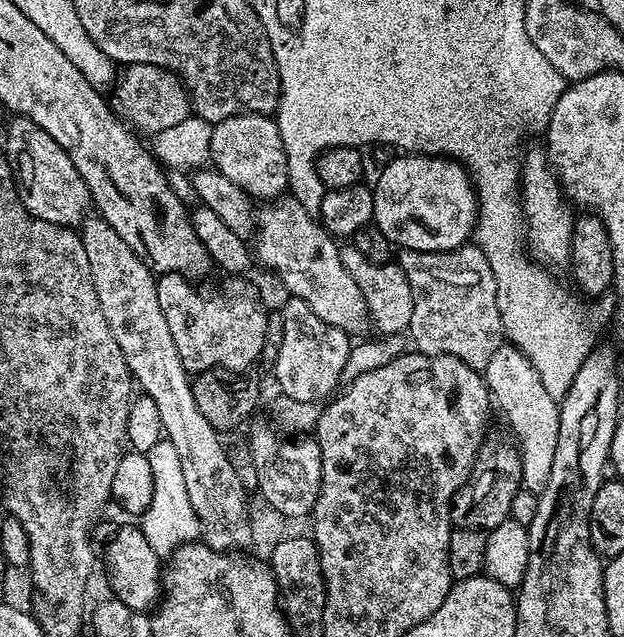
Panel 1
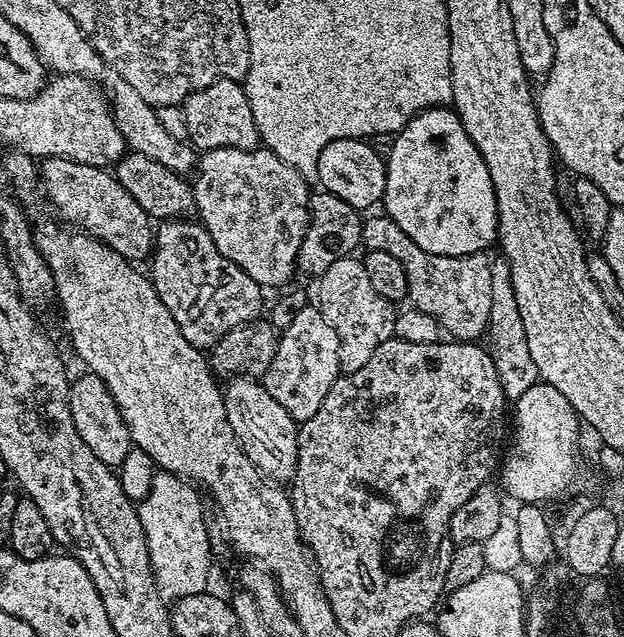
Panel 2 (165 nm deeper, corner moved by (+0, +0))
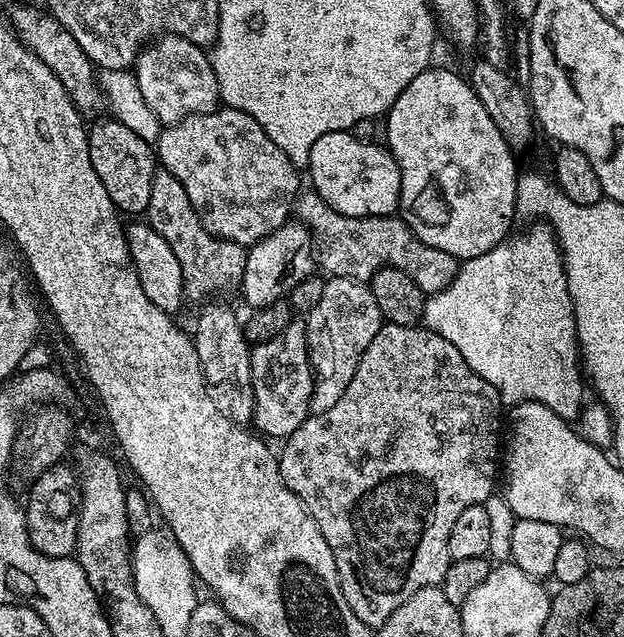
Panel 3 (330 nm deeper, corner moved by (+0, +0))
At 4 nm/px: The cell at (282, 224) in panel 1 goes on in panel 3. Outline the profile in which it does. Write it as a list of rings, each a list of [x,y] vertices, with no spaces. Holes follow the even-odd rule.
[[[217,106],[213,112],[207,112],[201,116],[188,116],[182,122],[167,125],[161,131],[159,140],[154,144],[154,151],[159,167],[174,174],[174,178],[178,178],[178,182],[182,182],[182,190],[186,190],[186,195],[190,197],[194,210],[200,215],[201,222],[208,227],[208,231],[212,235],[221,236],[223,240],[229,240],[235,244],[251,246],[266,238],[274,230],[281,228],[283,224],[289,223],[290,213],[293,211],[297,195],[302,188],[300,176],[296,173],[297,165],[290,158],[286,158],[286,154],[282,154],[282,150],[278,150],[278,146],[274,146],[274,142],[270,142],[270,134],[266,134],[266,130],[262,126],[258,126],[258,122],[254,118],[250,118],[250,114],[237,108]]]

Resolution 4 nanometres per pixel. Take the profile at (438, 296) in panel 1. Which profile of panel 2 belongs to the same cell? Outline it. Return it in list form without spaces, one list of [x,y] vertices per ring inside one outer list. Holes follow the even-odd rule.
[[[387,214],[372,216],[363,221],[360,239],[367,251],[381,251],[396,258],[406,274],[407,299],[411,307],[430,314],[434,322],[453,341],[476,342],[485,335],[492,305],[492,260],[484,252],[465,256],[430,254],[398,226]]]

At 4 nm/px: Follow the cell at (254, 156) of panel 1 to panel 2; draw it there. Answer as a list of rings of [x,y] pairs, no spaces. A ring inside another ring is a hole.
[[[219,80],[184,101],[182,109],[185,116],[183,131],[193,148],[201,153],[211,148],[237,148],[250,150],[260,144],[258,126],[254,126],[254,113],[250,111],[250,102],[244,93],[244,85],[238,80]]]

